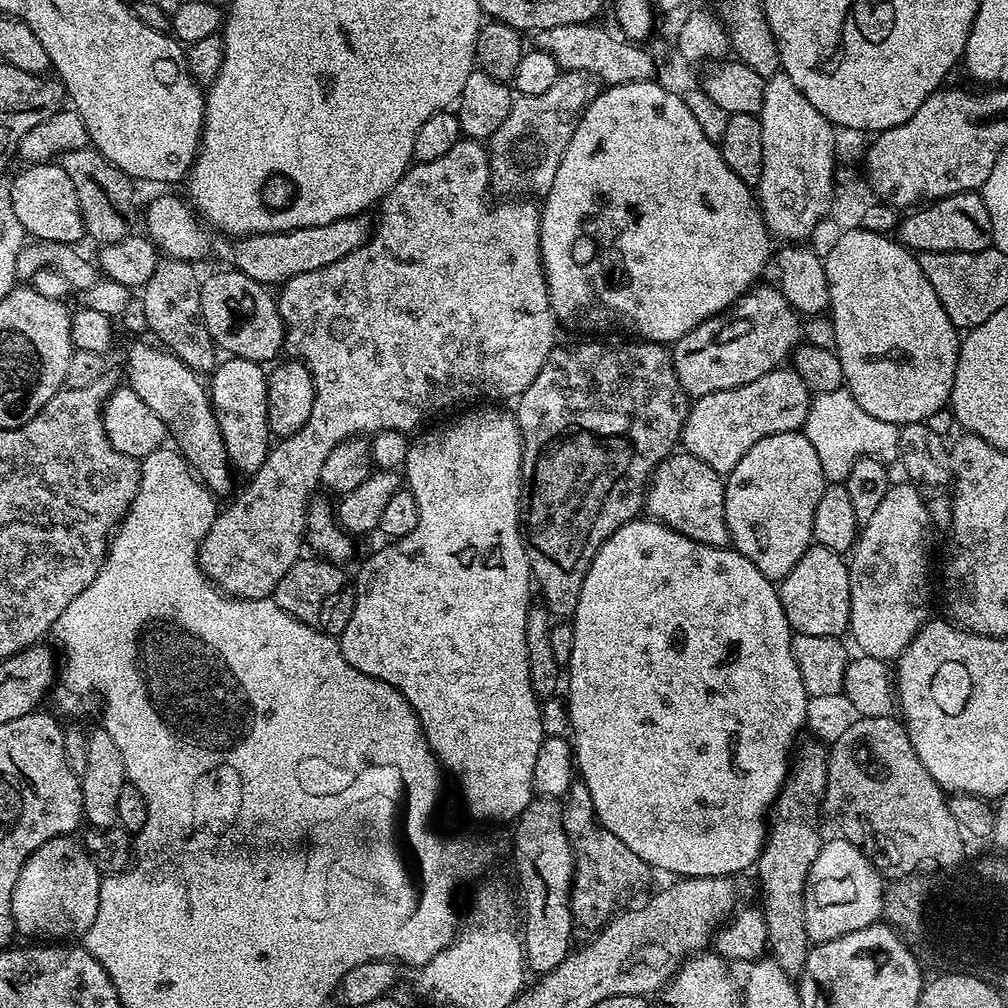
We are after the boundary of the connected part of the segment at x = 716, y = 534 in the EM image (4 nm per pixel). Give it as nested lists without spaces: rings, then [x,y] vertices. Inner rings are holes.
[[[673,451],[653,472],[646,489],[646,512],[651,519],[694,542],[715,548],[729,547],[721,473],[686,451]]]

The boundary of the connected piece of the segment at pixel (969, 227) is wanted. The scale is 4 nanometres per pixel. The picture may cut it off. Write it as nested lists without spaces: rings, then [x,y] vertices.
[[[959,192],[922,206],[910,213],[894,231],[897,243],[915,253],[978,253],[993,245],[993,224],[983,195]]]

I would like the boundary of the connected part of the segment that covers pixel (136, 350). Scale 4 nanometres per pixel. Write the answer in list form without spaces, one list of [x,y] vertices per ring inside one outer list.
[[[132,342],[128,348],[128,380],[127,387],[134,390],[134,394],[138,394],[138,398],[142,398],[142,402],[146,402],[146,406],[150,406],[150,410],[154,410],[154,414],[158,414],[158,418],[162,418],[162,422],[176,441],[175,447],[181,456],[187,460],[192,467],[192,471],[200,478],[201,484],[207,486],[209,492],[213,494],[221,494],[220,492],[228,492],[232,488],[233,469],[228,462],[228,451],[224,445],[224,439],[220,433],[220,427],[216,421],[216,415],[212,409],[212,402],[209,393],[206,391],[201,377],[193,368],[186,366],[173,354],[173,352],[165,350],[163,347],[152,344],[140,344],[144,342]]]

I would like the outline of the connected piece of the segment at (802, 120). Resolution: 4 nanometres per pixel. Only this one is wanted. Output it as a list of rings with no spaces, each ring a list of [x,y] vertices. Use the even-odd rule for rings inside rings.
[[[782,70],[765,79],[764,94],[762,96],[762,110],[758,115],[760,118],[760,125],[762,126],[762,176],[756,185],[756,196],[764,216],[764,224],[775,239],[776,237],[782,238],[784,239],[784,242],[805,241],[806,239],[809,239],[814,230],[814,226],[816,226],[816,224],[824,217],[829,215],[832,203],[835,199],[836,185],[834,186],[834,172],[836,170],[837,129],[822,114],[818,114],[818,110],[814,110],[814,106],[810,106],[806,94],[802,94],[802,90],[798,90],[798,86],[794,86],[794,82],[790,82],[790,78]]]

